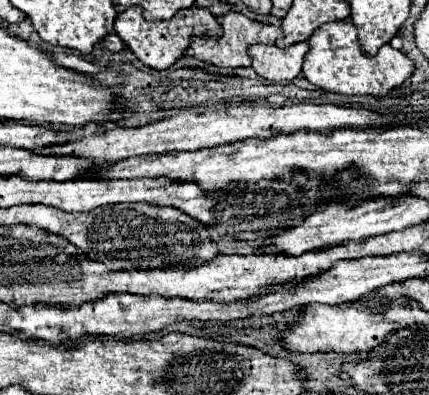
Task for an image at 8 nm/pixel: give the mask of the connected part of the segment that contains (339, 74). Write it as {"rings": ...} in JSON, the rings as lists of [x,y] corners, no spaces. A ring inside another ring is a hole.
{"rings":[[[349,19],[321,25],[309,37],[309,47],[311,49],[303,61],[303,75],[323,91],[341,95],[387,95],[413,73],[413,61],[389,43],[383,45],[375,57],[363,53],[357,41],[357,29]]]}

